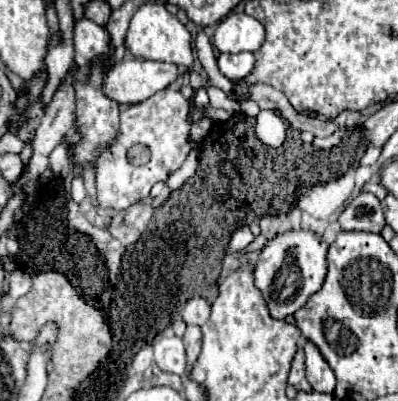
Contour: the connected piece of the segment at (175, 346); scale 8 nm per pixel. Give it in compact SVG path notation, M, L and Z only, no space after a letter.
M162 335L154 343L154 357L162 371L182 375L186 369L186 351L182 339L176 335Z

